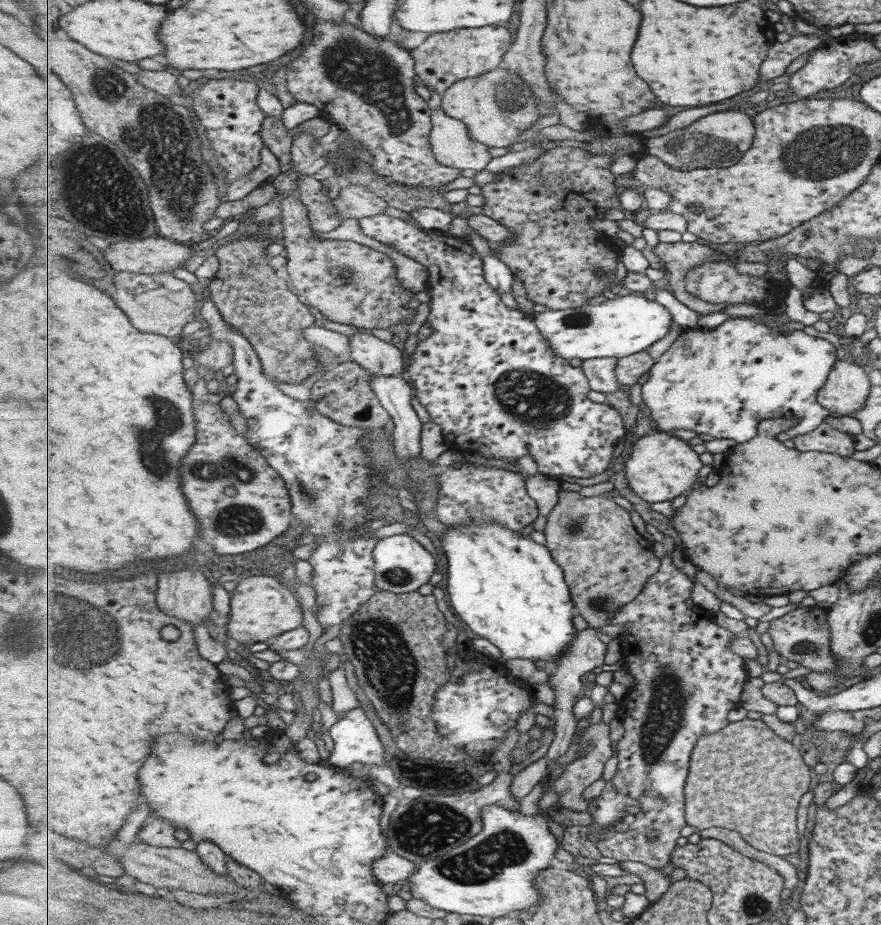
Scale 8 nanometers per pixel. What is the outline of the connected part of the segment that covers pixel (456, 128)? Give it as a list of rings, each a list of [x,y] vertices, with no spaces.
[[[446,108],[433,111],[434,129],[431,144],[437,160],[460,170],[484,170],[494,156],[491,147],[474,141],[466,122],[446,114]]]

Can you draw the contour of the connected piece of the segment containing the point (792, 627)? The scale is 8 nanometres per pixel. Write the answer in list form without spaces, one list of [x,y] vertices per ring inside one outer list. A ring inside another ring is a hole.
[[[817,606],[800,607],[791,614],[773,622],[768,632],[775,643],[775,649],[784,661],[791,665],[801,665],[813,672],[829,672],[837,670],[838,660],[832,652],[832,634],[828,624],[827,610]]]

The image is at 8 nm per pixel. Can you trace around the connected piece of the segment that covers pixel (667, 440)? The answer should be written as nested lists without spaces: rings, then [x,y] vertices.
[[[658,430],[646,434],[635,444],[628,459],[626,474],[631,487],[648,502],[666,502],[678,496],[687,495],[697,488],[698,476],[704,468],[700,454],[690,446],[688,441],[671,435],[671,432]]]

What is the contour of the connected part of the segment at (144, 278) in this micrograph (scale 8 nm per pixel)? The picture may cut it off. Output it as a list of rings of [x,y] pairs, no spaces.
[[[119,271],[115,276],[114,298],[117,305],[124,309],[133,323],[144,332],[179,338],[188,322],[194,322],[198,296],[192,285],[176,278],[172,271],[145,275]]]

